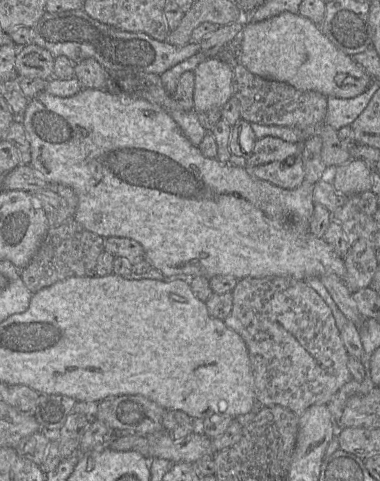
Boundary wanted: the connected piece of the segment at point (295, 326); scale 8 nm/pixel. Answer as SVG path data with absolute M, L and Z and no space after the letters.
M280 276L244 278L238 280L231 292L232 310L224 323L246 344L256 401L265 407L282 406L300 417L312 405L327 405L333 395L353 379L347 366L349 355L330 308L303 280Z

